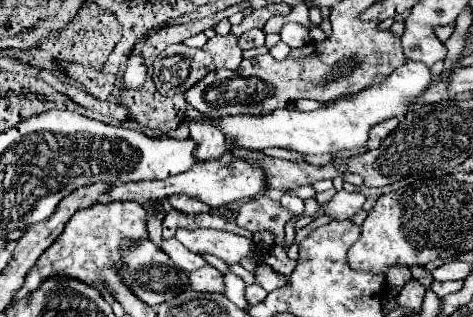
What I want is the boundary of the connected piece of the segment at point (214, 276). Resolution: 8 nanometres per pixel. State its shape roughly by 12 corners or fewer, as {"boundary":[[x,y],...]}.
{"boundary":[[212,265],[190,273],[200,293],[224,293],[224,277]]}

